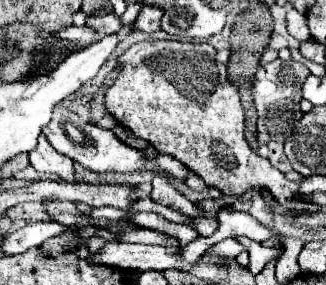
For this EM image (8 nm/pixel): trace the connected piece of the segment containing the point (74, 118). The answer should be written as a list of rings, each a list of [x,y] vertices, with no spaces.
[[[55,106],[53,118],[49,126],[43,128],[43,134],[51,142],[51,146],[55,146],[61,154],[69,156],[71,160],[83,164],[87,170],[93,170],[93,172],[163,172],[165,176],[171,176],[179,182],[187,180],[187,172],[189,172],[187,166],[175,160],[173,156],[157,154],[155,158],[147,158],[143,150],[135,150],[123,144],[111,130],[85,122],[75,112],[61,106]]]

